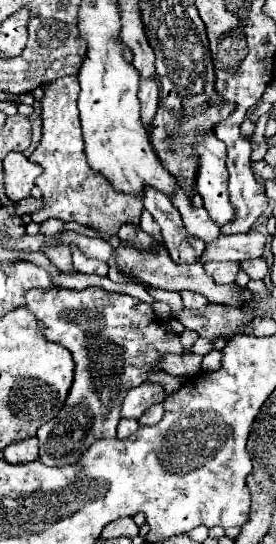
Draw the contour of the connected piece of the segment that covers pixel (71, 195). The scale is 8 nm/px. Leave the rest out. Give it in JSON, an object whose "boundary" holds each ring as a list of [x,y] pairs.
{"boundary":[[[77,76],[57,78],[53,82],[43,84],[41,88],[43,136],[29,160],[37,162],[43,168],[43,174],[35,182],[43,192],[43,208],[31,216],[33,222],[41,224],[49,218],[61,218],[65,222],[75,220],[83,226],[99,230],[99,238],[103,240],[117,234],[119,226],[125,222],[139,224],[139,216],[143,212],[143,198],[139,194],[123,194],[115,190],[103,174],[99,174],[87,164],[87,154],[83,148],[83,136],[79,126],[79,112],[75,104],[79,94]]]}

